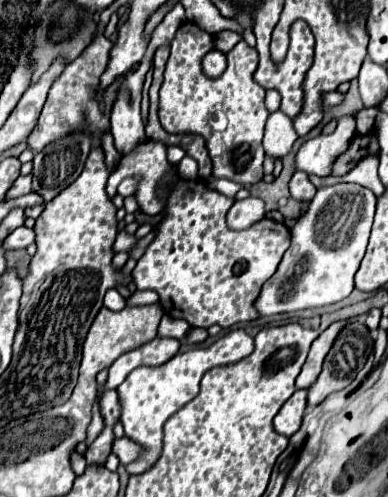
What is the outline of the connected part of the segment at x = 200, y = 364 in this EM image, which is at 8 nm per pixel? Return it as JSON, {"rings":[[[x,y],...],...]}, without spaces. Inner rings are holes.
{"rings":[[[233,329],[207,349],[191,349],[185,353],[177,353],[159,367],[137,367],[127,375],[127,379],[117,387],[121,421],[125,427],[125,435],[145,447],[143,455],[135,463],[127,465],[127,471],[131,475],[147,471],[157,461],[161,453],[161,437],[165,421],[199,393],[199,381],[203,373],[209,371],[211,367],[229,365],[243,359],[251,353],[251,349],[253,349],[253,337],[249,337],[243,329]]]}

